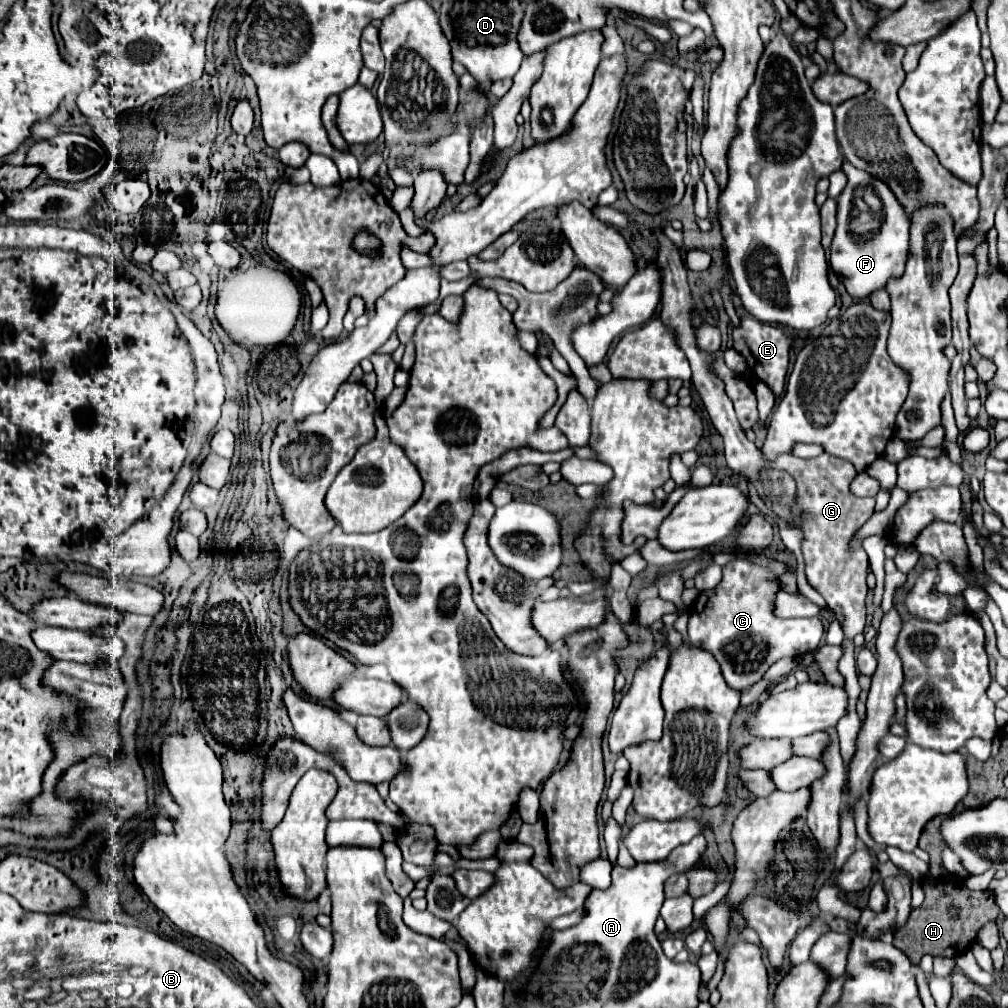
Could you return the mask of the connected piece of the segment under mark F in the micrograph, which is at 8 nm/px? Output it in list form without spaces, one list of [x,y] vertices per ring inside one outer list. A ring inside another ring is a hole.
[[[843,164],[841,170],[847,176],[847,186],[841,192],[841,196],[837,198],[837,230],[833,236],[829,262],[831,262],[831,268],[843,278],[847,292],[855,300],[865,300],[865,298],[869,298],[869,294],[873,290],[885,288],[885,284],[891,276],[899,276],[903,272],[907,248],[909,248],[909,218],[905,214],[905,208],[901,206],[901,202],[897,200],[897,196],[891,192],[891,188],[885,182],[881,182],[879,178],[873,178],[873,174],[869,174],[867,170],[857,170],[851,164]],[[865,192],[871,192],[879,198],[883,220],[881,220],[879,232],[873,238],[869,238],[865,242],[855,242],[849,232],[851,212],[853,212],[853,208],[857,208],[855,198]]]

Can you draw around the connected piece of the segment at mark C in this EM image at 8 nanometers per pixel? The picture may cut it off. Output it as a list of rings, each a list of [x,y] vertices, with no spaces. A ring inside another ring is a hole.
[[[735,560],[723,568],[723,580],[709,594],[701,594],[691,608],[689,638],[693,644],[707,648],[715,656],[715,660],[719,662],[721,672],[725,676],[725,682],[731,688],[737,688],[737,690],[749,688],[751,684],[759,682],[761,676],[765,674],[765,670],[773,662],[777,662],[779,658],[783,658],[783,656],[797,658],[797,656],[803,656],[807,652],[815,652],[823,640],[823,624],[819,618],[781,620],[781,618],[775,618],[771,614],[771,610],[773,610],[771,602],[773,602],[773,596],[777,592],[777,586],[771,582],[773,578],[775,576],[761,566],[755,566],[747,560]]]

